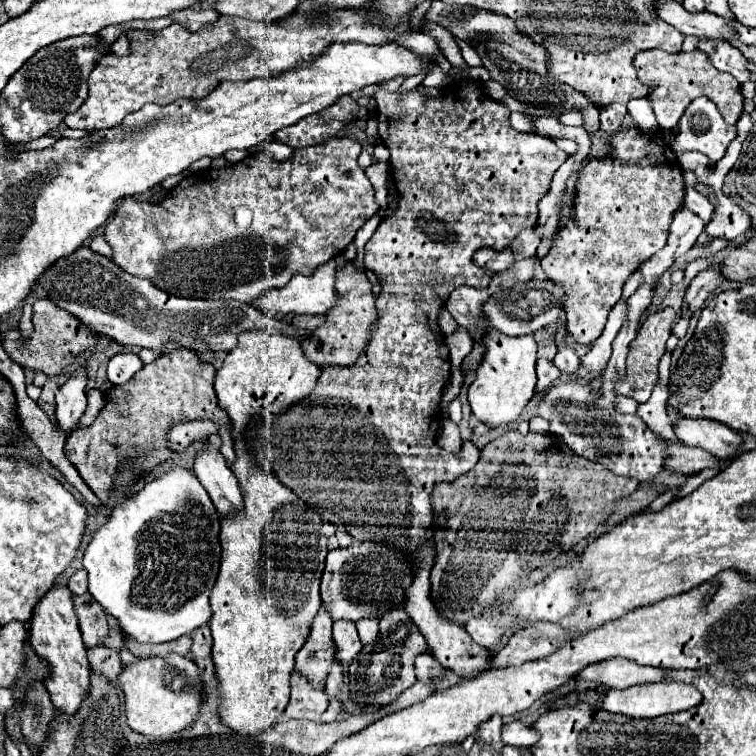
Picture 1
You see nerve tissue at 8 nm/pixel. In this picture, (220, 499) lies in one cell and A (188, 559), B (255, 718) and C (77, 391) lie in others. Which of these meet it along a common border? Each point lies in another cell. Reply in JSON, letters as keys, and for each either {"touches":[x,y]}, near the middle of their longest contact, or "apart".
{"A":{"touches":[207,493]},"B":{"touches":[241,495]},"C":"apart"}

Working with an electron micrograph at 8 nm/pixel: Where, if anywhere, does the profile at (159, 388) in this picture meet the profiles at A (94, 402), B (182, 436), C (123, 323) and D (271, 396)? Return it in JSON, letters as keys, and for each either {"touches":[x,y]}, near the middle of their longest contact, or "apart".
{"A":{"touches":[96,415]},"B":{"touches":[170,429]},"C":{"touches":[190,348]},"D":{"touches":[216,395]}}

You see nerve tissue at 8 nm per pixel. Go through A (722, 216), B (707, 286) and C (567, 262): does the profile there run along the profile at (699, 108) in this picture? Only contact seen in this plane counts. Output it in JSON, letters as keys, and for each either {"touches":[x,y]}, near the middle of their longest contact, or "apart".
{"A":"apart","B":"apart","C":{"touches":[672,150]}}

